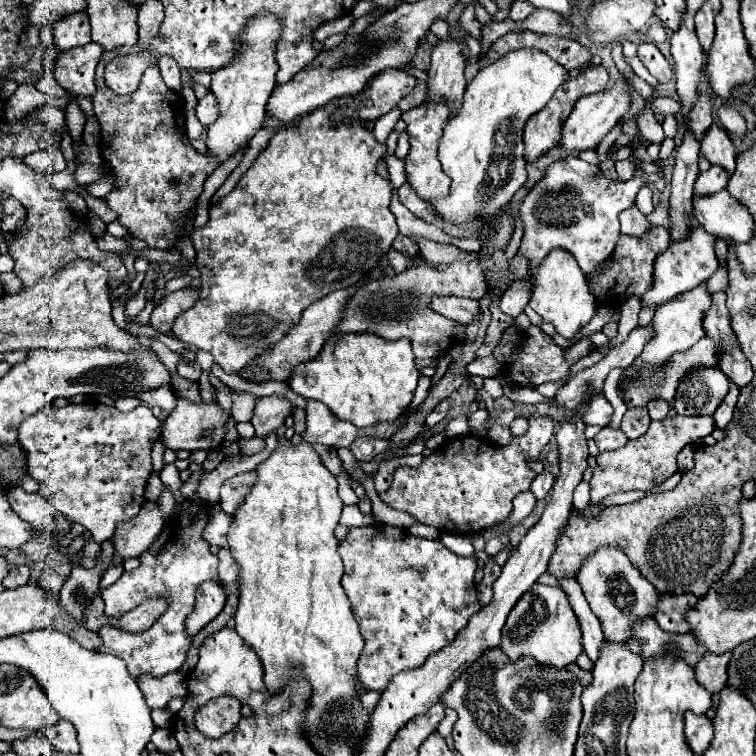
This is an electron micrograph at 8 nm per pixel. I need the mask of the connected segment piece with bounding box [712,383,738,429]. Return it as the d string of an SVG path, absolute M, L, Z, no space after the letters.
M730 383L730 395L720 403L720 409L716 409L716 413L712 415L716 429L726 429L726 425L732 419L732 411L734 411L736 399L738 399L738 387L734 383Z

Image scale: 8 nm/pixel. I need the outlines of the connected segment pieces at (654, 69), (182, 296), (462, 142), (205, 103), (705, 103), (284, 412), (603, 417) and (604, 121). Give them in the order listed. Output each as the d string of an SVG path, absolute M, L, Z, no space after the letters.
M640 43L638 45L638 59L644 63L644 67L650 71L652 77L656 77L660 83L666 83L672 79L672 67L664 59L664 55L658 51L654 43Z
M180 289L180 291L174 291L174 293L168 293L158 307L154 307L152 311L152 317L150 317L150 325L158 331L158 333L164 333L164 335L172 335L172 325L174 325L174 319L190 309L198 299L198 291L194 289Z
M540 49L510 51L478 71L478 75L466 85L460 113L446 123L438 147L438 159L442 163L442 169L452 179L452 191L448 197L430 203L444 219L464 223L468 215L492 215L498 213L512 199L512 195L526 183L526 159L522 141L524 125L552 99L556 89L566 81L568 71L556 61L550 61L550 57Z
M208 93L198 101L196 117L202 125L212 125L212 121L216 121L218 115L220 115L220 109L216 109L216 97L212 97L212 93Z
M700 95L688 117L688 129L692 131L696 141L702 141L704 133L712 125L712 113L714 113L714 101L708 95Z
M276 395L260 397L250 423L254 425L256 435L266 437L270 431L278 429L290 413L292 413L292 405L288 399L276 397Z
M596 395L592 397L584 411L580 413L580 419L586 423L586 425L598 425L598 427L606 427L608 421L612 417L612 405L606 401L604 395Z
M626 79L618 81L610 91L602 91L596 95L584 95L576 101L572 113L568 115L562 135L560 135L560 147L574 149L574 151L586 151L586 149L596 149L598 143L610 133L610 129L618 123L618 119L628 111L630 105L630 95L626 91Z

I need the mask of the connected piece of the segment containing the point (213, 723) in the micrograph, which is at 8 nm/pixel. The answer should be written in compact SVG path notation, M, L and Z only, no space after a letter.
M216 697L202 705L196 713L196 729L200 729L206 737L220 737L236 727L240 721L240 707L242 703L234 697Z

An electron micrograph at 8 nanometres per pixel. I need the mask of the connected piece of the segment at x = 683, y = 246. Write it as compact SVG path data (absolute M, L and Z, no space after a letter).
M696 227L696 229L692 229L692 233L686 241L672 243L668 251L664 251L660 257L656 257L656 265L654 265L656 277L654 277L652 289L642 297L642 307L650 307L650 305L658 307L660 303L704 283L718 269L718 259L714 255L714 239L716 239L714 235Z

